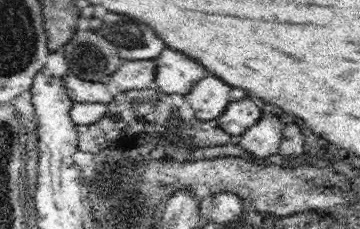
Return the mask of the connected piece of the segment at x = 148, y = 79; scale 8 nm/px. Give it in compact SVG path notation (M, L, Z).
M128 60L123 61L110 79L123 91L146 89L155 81L156 61Z

